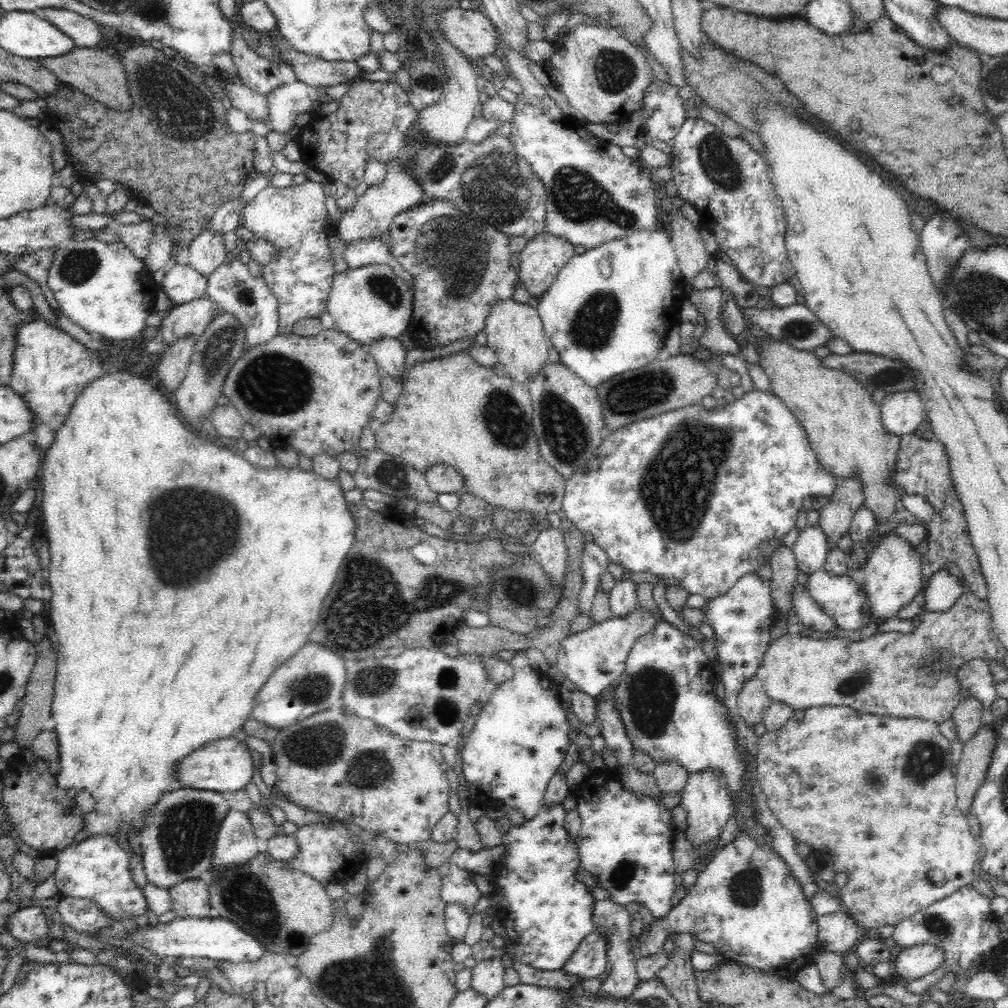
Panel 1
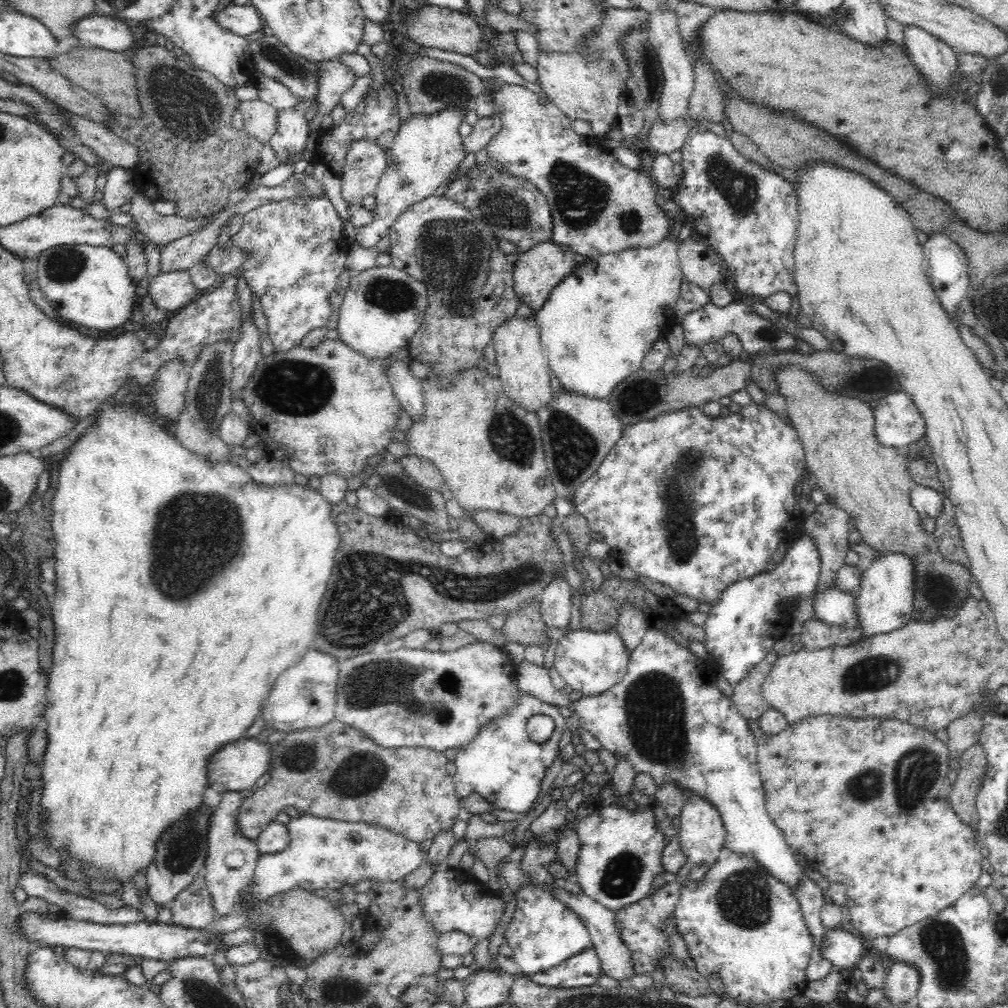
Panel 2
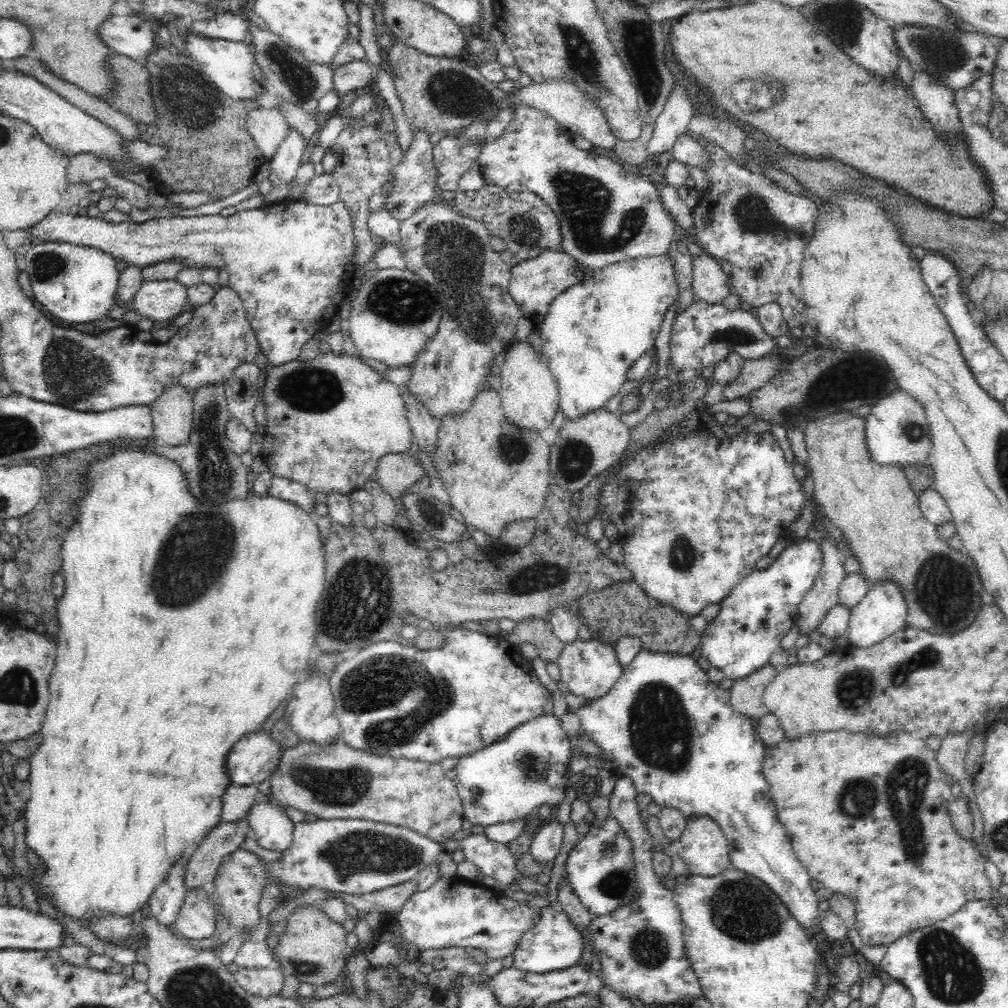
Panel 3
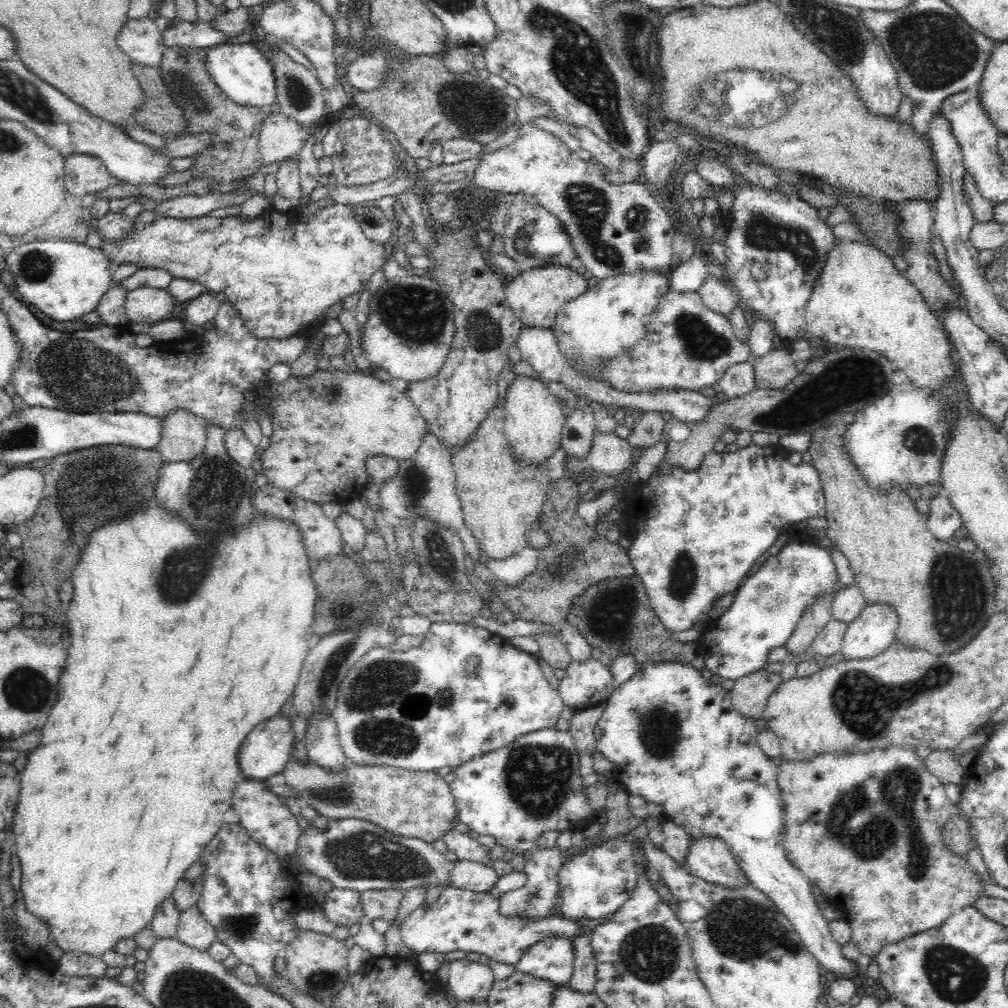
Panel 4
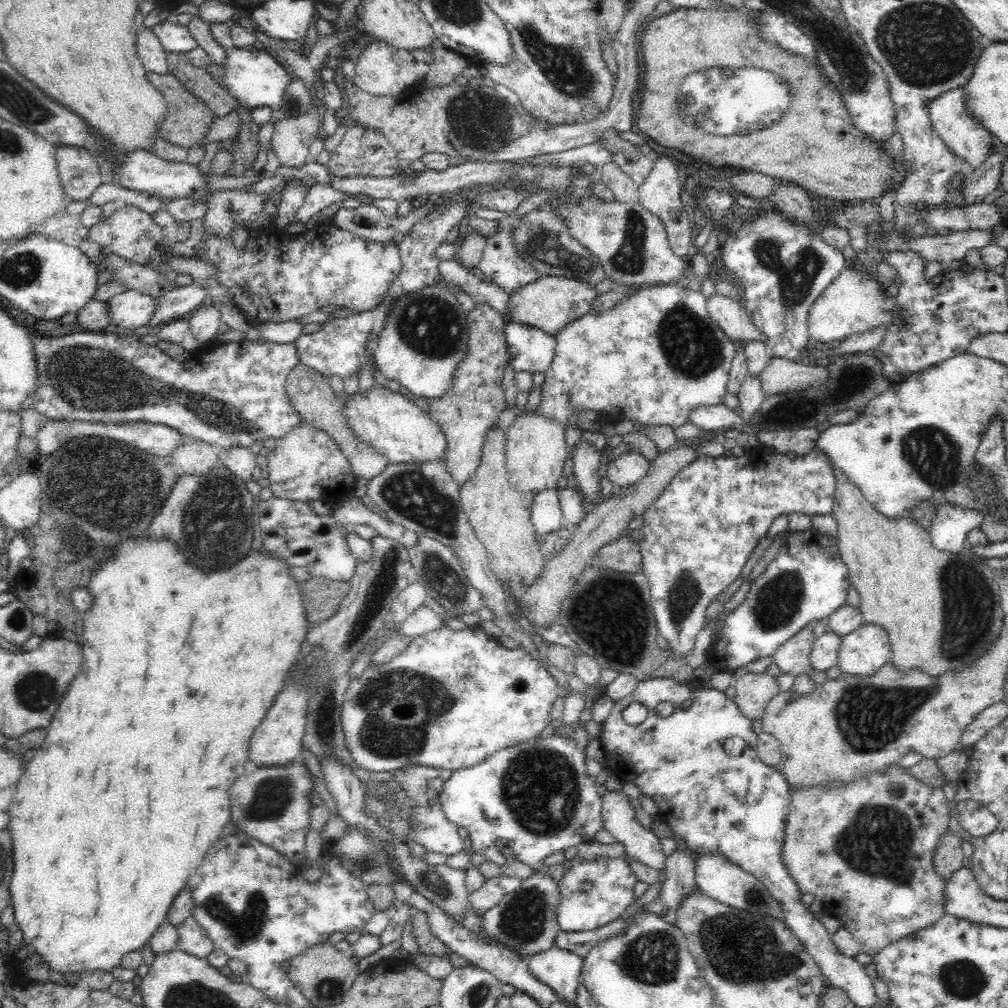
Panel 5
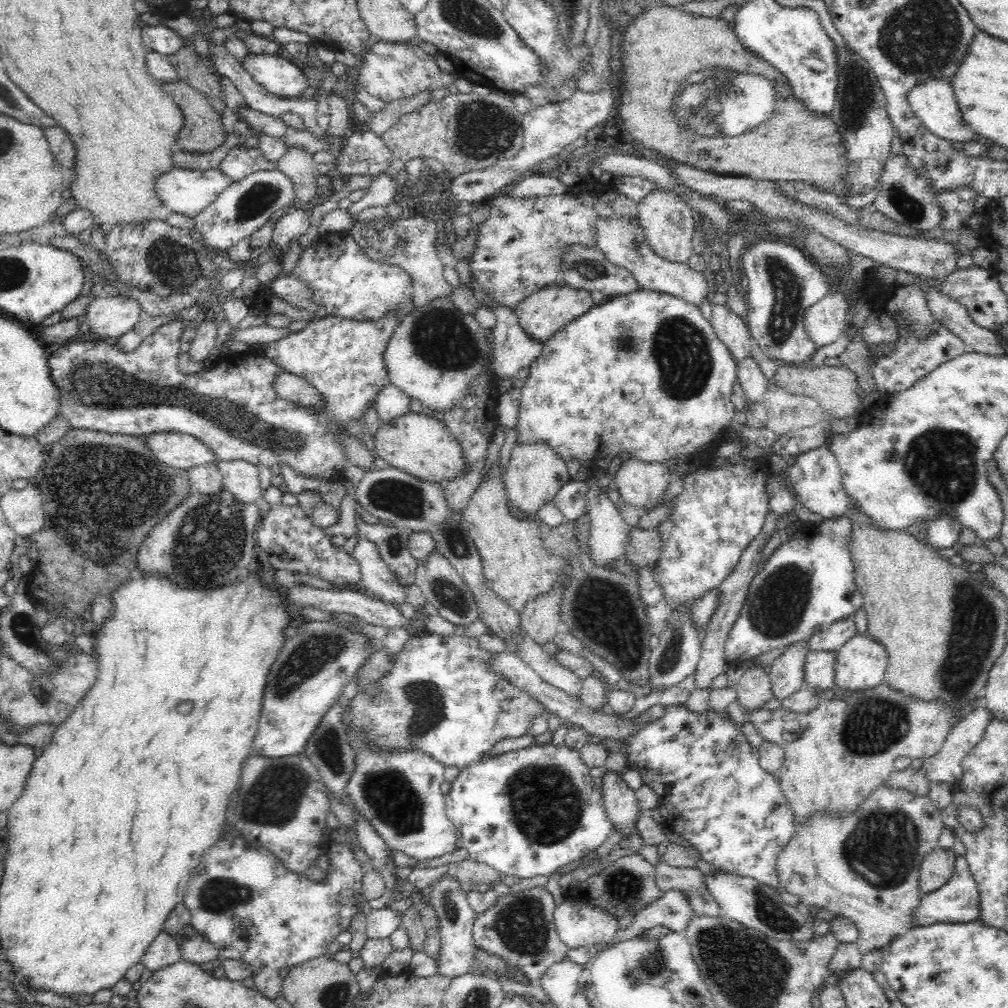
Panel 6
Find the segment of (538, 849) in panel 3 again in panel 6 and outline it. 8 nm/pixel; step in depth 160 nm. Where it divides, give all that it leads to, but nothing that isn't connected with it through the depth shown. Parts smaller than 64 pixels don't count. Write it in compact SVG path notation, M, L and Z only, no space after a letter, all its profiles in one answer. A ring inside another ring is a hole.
M545 887L504 895L497 900L494 908L476 916L473 925L475 947L504 960L516 971L520 969L529 983L540 983L550 967L568 958L568 949L557 936L554 910L554 899Z

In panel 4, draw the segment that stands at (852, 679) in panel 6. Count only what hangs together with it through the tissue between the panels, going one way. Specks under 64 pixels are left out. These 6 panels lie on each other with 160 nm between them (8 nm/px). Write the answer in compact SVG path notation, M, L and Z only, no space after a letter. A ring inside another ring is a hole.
M890 605L865 606L856 620L847 626L840 653L845 660L866 660L881 655L894 641L898 628L898 615Z

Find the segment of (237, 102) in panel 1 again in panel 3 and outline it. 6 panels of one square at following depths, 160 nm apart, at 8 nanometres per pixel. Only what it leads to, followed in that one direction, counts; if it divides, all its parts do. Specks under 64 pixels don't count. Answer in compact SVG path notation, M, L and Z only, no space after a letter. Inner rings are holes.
M252 109L247 114L247 131L254 137L264 161L272 160L280 143L289 135L286 117L278 109Z

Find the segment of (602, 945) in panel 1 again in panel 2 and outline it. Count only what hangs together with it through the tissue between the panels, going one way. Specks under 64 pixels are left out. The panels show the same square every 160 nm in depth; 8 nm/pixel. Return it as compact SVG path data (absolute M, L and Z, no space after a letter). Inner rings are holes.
M586 948L581 954L572 956L568 961L546 972L528 975L525 978L539 986L572 990L593 986L600 973L601 963L595 950Z

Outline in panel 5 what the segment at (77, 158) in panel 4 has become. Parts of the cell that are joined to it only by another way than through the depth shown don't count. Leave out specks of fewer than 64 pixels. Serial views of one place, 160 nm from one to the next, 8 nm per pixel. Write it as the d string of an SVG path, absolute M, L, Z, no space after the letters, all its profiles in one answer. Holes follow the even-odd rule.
M60 144L55 146L59 177L71 200L85 200L101 185L98 163L88 149Z

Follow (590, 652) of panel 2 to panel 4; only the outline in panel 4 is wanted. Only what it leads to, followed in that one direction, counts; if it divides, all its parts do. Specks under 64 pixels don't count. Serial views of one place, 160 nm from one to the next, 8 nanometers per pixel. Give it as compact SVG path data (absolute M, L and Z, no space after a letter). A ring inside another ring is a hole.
M598 660L572 661L566 672L558 689L564 706L574 712L598 706L617 687L609 669Z

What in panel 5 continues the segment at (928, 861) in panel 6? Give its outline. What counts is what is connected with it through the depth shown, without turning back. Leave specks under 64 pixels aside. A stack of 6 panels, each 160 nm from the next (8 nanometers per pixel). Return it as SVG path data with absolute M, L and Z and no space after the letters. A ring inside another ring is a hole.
M948 830L948 832L942 836L936 847L932 865L934 865L934 871L936 871L944 881L947 881L953 872L964 864L962 861L964 860L964 853L962 853L960 843L961 838Z

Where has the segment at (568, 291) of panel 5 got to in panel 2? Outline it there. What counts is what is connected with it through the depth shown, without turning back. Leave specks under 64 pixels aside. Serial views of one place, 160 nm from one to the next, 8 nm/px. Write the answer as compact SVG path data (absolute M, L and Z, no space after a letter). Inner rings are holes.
M555 242L540 243L528 252L520 254L518 260L513 264L512 288L518 298L534 312L538 312L550 293L577 267L576 253L570 248L556 244Z

